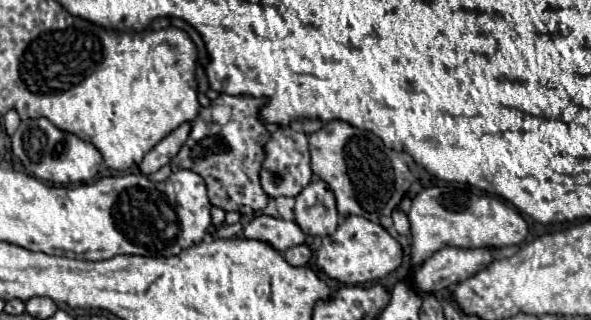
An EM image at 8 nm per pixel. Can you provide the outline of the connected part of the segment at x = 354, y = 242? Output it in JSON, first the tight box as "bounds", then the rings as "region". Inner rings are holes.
{"bounds":[316,215,402,285],"region":[[[350,215],[346,217],[336,233],[326,235],[316,255],[316,265],[332,279],[338,279],[346,285],[360,285],[380,277],[386,277],[402,263],[400,243],[378,223],[372,223],[364,217]]]}

